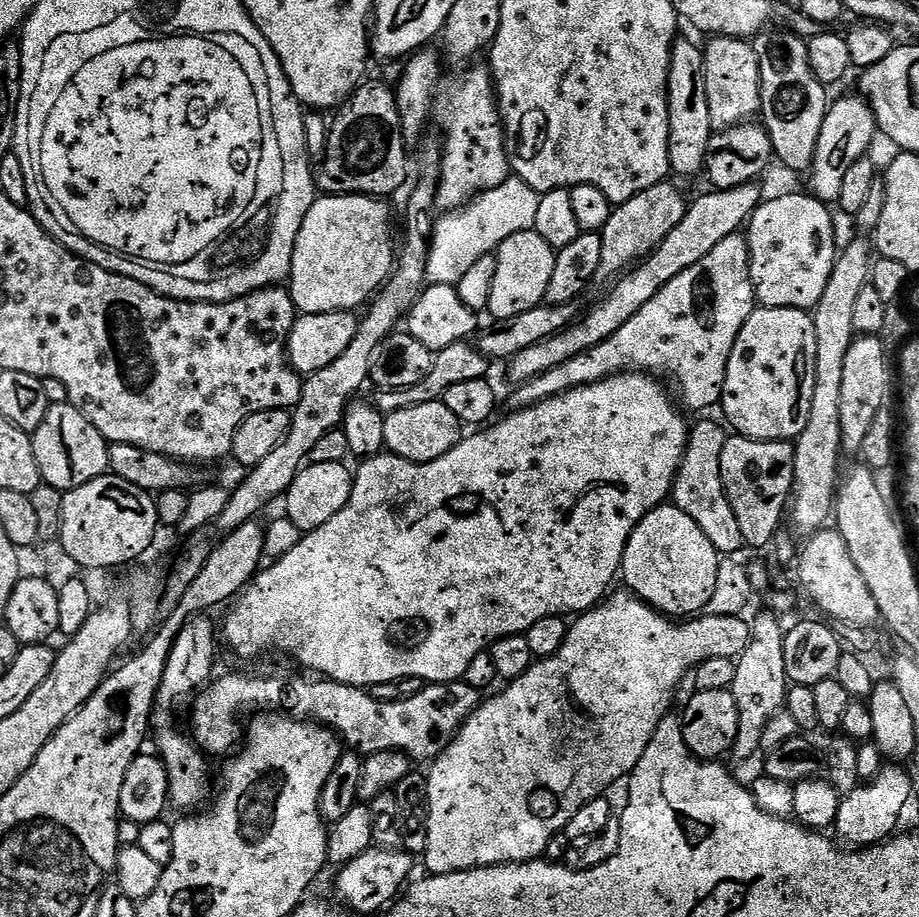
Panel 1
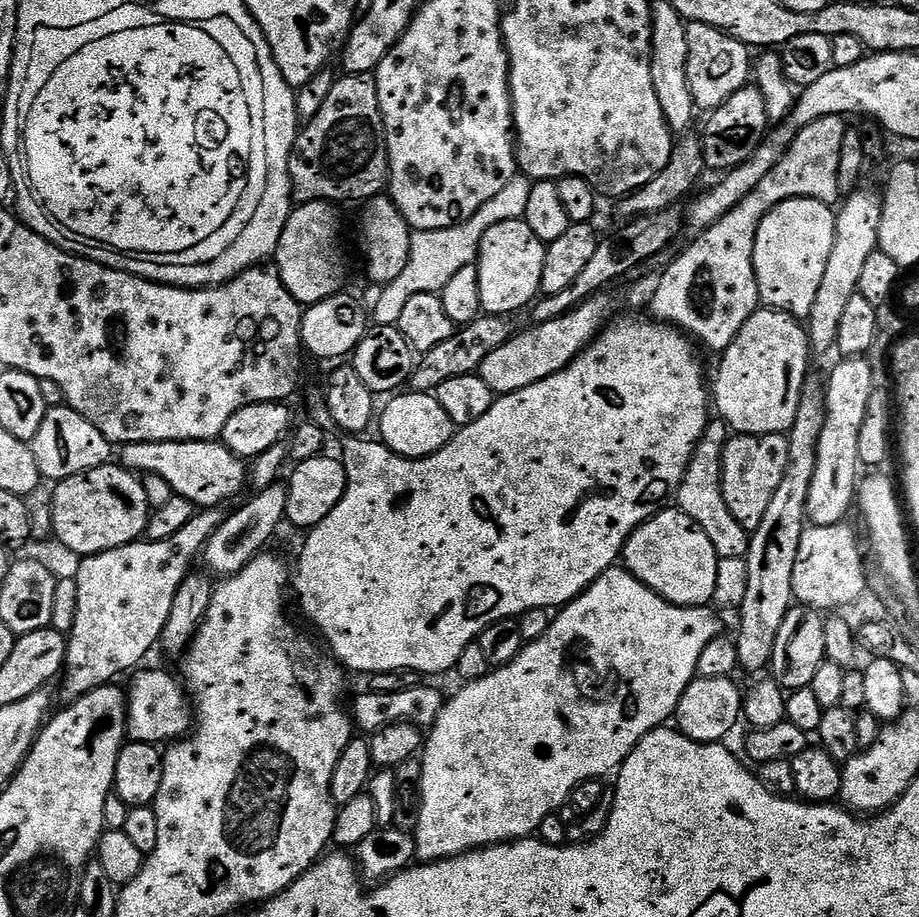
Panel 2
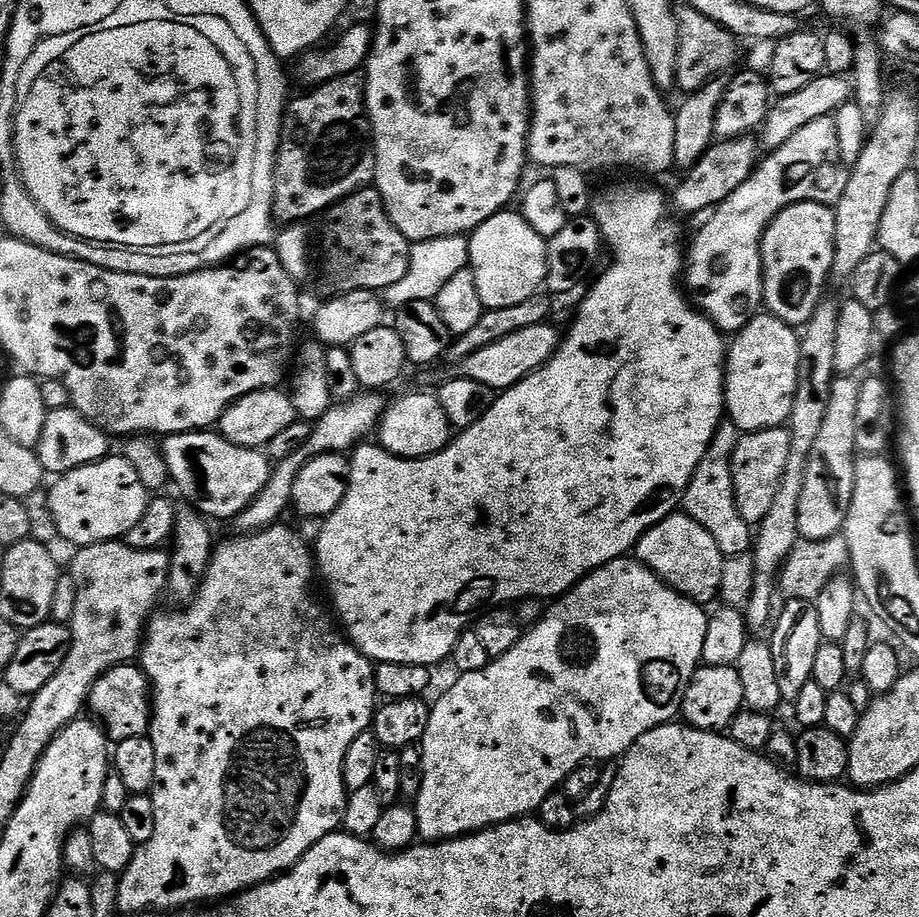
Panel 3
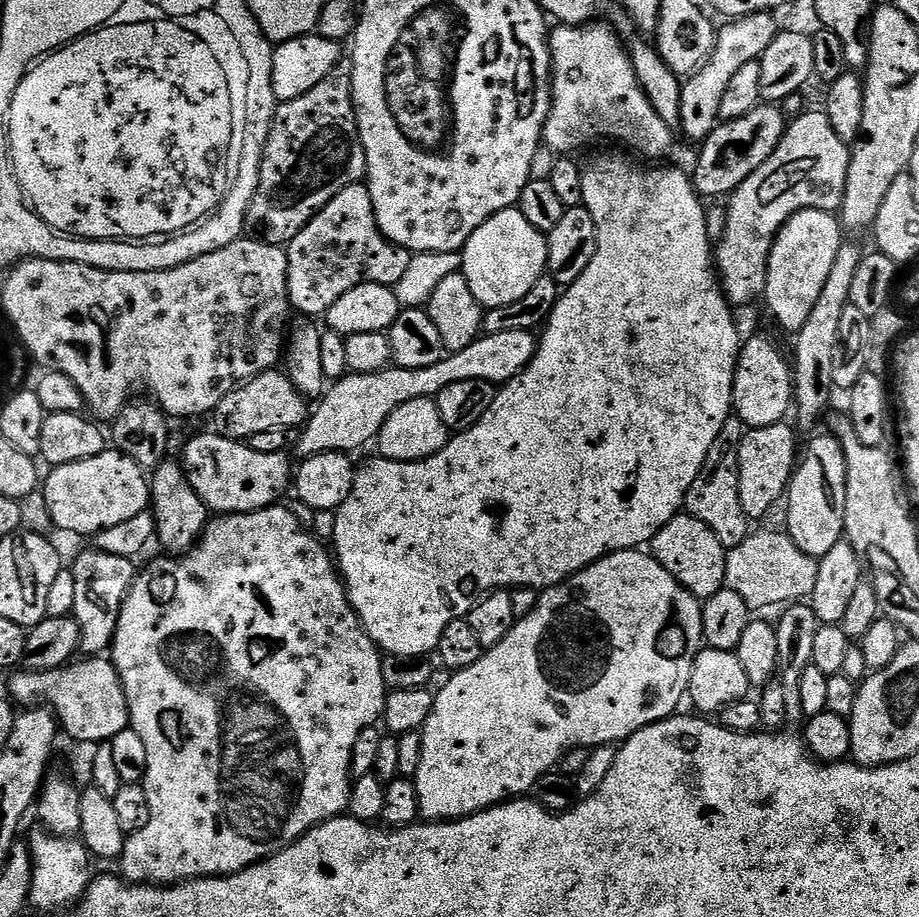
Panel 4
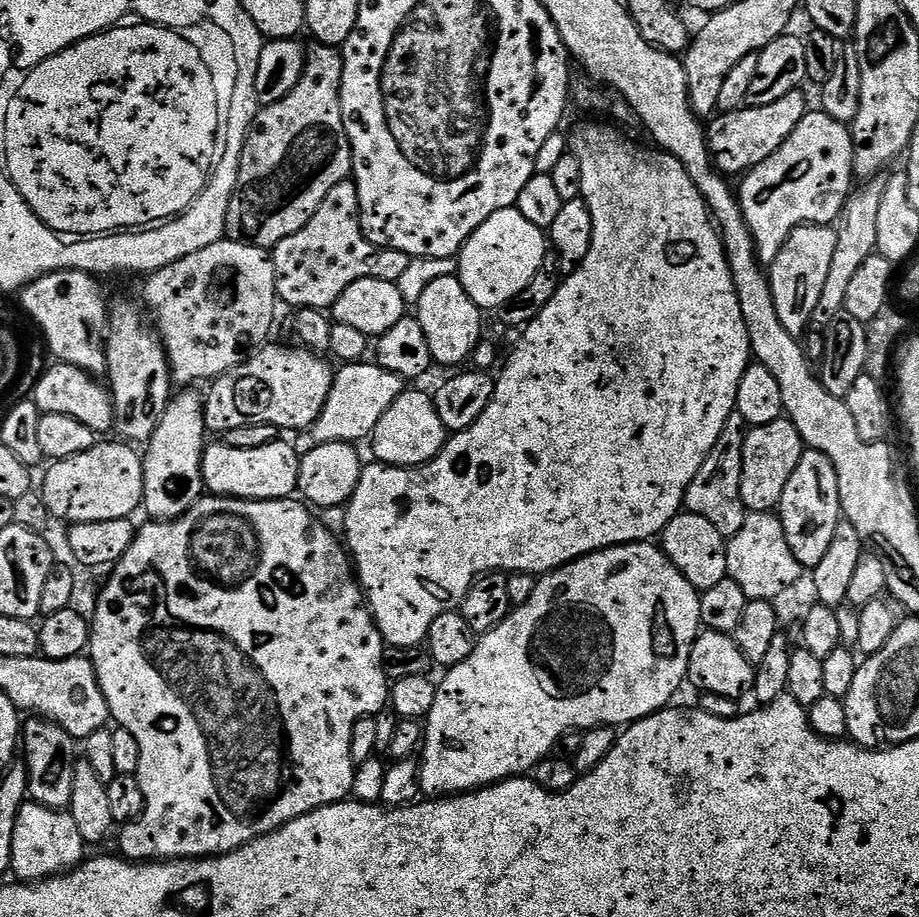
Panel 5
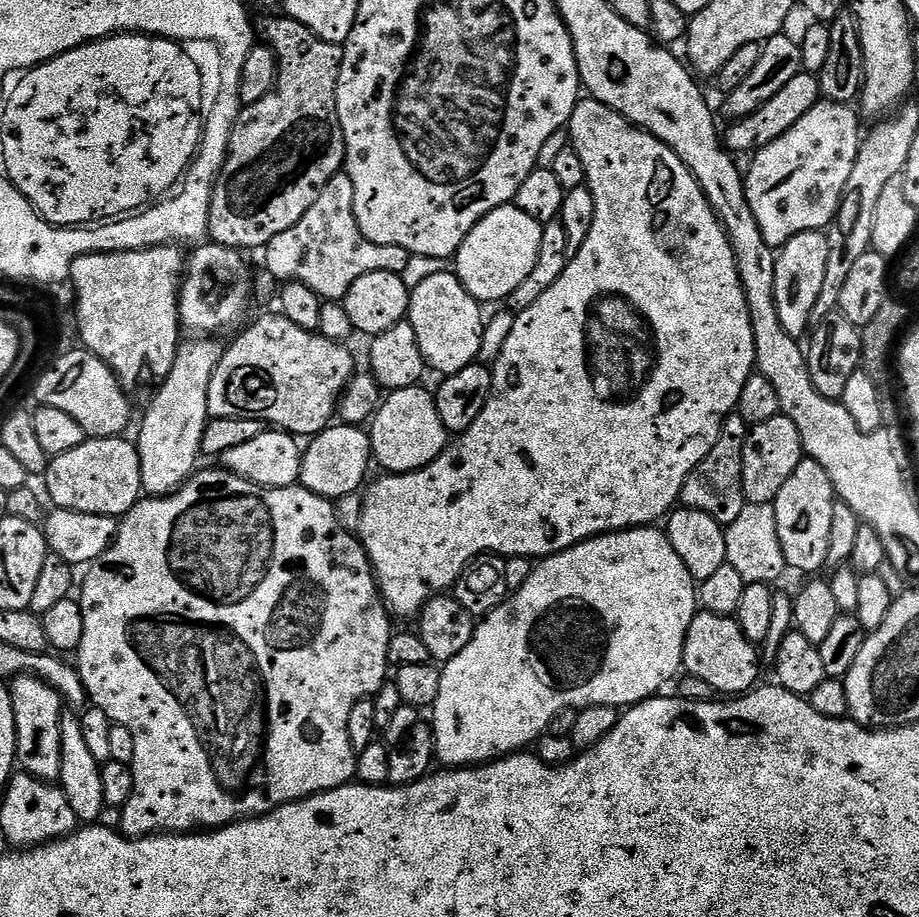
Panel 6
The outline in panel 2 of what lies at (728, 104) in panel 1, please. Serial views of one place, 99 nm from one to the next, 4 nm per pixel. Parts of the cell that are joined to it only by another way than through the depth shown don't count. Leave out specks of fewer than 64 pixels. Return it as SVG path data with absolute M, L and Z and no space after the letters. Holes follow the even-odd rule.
M691 22L686 30L686 44L690 46L690 58L687 62L690 94L694 94L694 102L701 113L714 111L749 84L754 72L750 49L741 40L735 40L729 32L706 26L702 22Z

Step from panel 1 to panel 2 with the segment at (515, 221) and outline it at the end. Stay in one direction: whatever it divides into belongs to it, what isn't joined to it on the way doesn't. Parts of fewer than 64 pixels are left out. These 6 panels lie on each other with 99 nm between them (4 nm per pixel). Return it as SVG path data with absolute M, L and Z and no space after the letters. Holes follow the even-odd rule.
M518 174L510 182L510 186L502 190L502 194L490 198L490 202L486 202L486 206L482 206L482 210L478 210L478 214L474 214L474 218L470 218L466 223L437 232L413 231L410 258L406 262L406 270L402 270L402 274L398 274L398 278L394 278L389 284L383 285L384 296L376 300L375 323L377 325L399 325L402 318L402 306L406 306L410 298L431 292L439 294L446 286L446 282L450 282L450 278L454 278L454 274L462 270L462 266L476 264L480 254L480 243L486 230L507 220L519 220L526 214L532 185L533 181L527 176Z

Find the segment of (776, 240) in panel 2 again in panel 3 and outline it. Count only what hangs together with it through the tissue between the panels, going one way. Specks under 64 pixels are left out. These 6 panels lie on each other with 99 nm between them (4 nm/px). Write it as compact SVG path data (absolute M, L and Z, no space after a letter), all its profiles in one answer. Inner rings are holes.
M802 202L783 208L772 219L772 225L764 232L764 242L760 245L764 263L764 304L771 315L793 326L803 326L808 323L814 310L825 299L824 287L827 286L832 276L835 241L836 214L829 205Z

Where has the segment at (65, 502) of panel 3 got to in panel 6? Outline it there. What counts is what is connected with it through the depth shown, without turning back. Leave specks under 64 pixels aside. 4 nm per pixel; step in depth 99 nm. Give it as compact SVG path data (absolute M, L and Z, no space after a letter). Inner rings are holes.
M88 438L82 446L78 446L78 450L70 450L70 454L51 457L46 473L49 496L47 499L52 499L56 508L64 508L67 512L123 518L142 499L140 455L135 443L131 439L124 439L128 438Z

